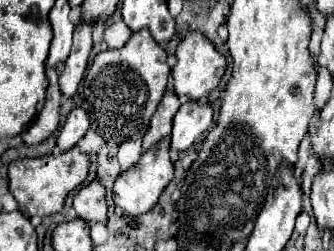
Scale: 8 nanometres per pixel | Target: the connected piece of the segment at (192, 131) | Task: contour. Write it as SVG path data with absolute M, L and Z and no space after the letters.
M186 100L174 116L172 148L188 150L212 126L212 106L206 100Z

